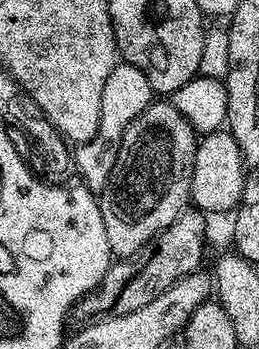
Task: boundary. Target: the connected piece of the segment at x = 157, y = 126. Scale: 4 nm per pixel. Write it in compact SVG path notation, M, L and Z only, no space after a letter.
M154 101L141 115L135 116L122 135L118 146L118 159L107 181L106 188L99 195L103 213L103 229L107 229L109 247L117 257L133 257L154 239L180 211L190 206L189 190L191 173L197 152L197 143L191 141L191 128L172 101Z

